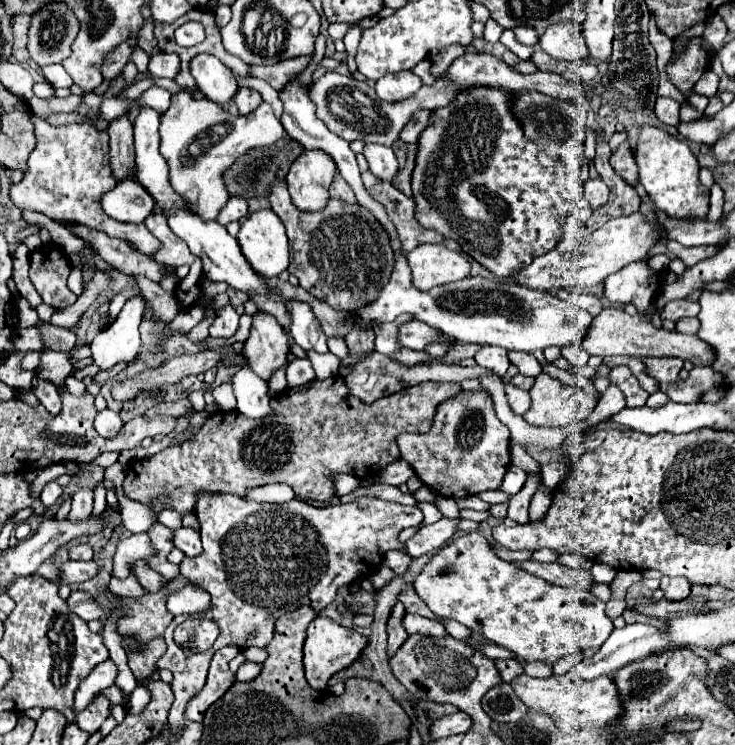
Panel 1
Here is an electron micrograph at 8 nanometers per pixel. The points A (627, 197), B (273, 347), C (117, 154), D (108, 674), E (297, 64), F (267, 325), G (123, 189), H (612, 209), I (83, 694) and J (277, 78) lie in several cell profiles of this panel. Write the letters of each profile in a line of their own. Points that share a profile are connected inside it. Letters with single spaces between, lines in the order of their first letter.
A H
B F
C
D I
E J
G

